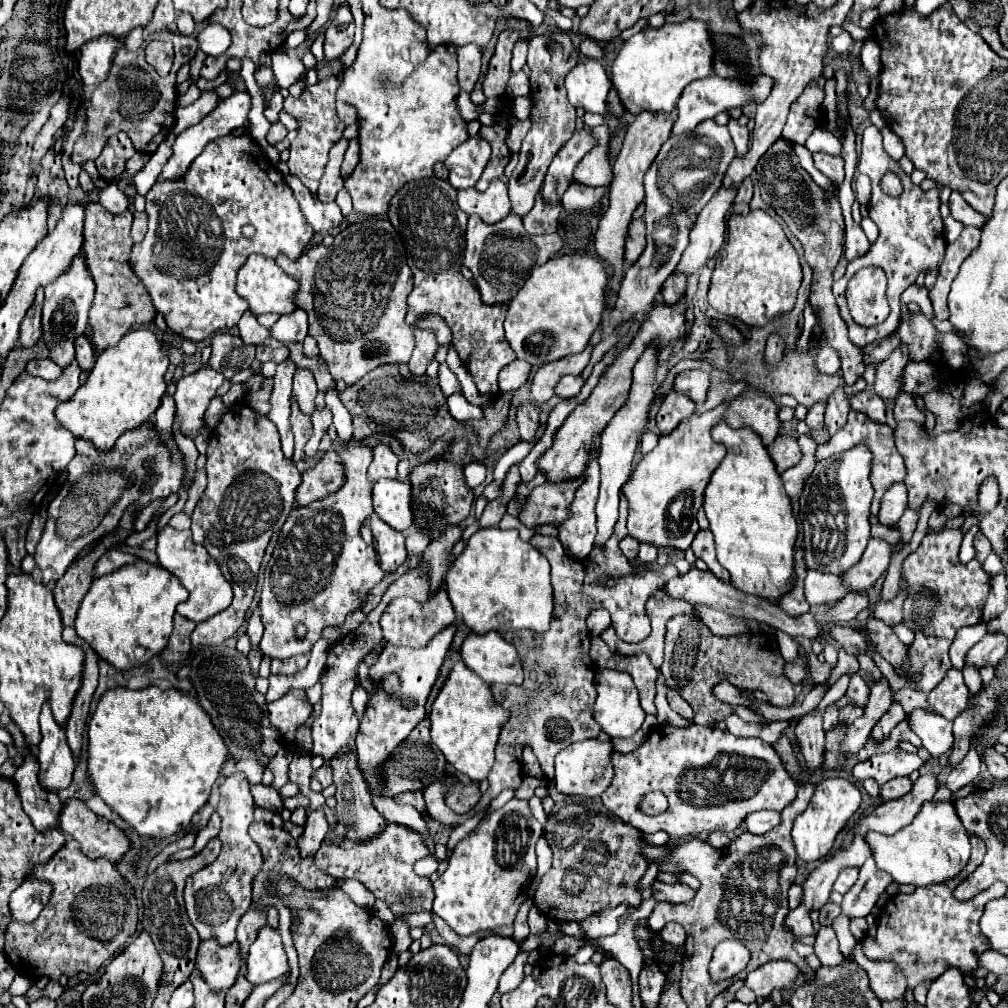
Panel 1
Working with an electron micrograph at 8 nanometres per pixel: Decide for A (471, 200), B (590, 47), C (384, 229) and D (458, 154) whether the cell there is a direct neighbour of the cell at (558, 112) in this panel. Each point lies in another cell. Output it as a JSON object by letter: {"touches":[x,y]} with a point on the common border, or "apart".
{"A":{"touches":[508,196]},"B":{"touches":[577,50]},"C":"apart","D":"apart"}

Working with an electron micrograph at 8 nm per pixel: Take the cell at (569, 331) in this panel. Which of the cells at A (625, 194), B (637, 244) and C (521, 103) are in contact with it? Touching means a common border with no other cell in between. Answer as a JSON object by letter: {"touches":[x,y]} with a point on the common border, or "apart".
{"A":{"touches":[609,273]},"B":"apart","C":"apart"}

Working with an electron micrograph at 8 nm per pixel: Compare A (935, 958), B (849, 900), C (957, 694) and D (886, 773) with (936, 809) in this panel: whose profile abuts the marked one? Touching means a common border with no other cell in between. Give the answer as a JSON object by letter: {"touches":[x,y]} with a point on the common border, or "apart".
{"A":{"touches":[955,875]},"B":{"touches":[883,869]},"C":"apart","D":"apart"}

